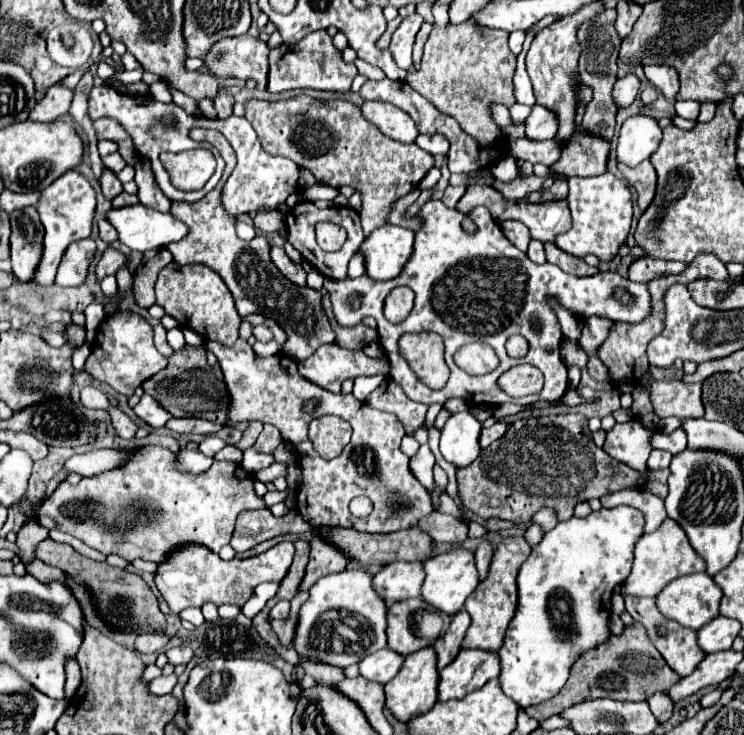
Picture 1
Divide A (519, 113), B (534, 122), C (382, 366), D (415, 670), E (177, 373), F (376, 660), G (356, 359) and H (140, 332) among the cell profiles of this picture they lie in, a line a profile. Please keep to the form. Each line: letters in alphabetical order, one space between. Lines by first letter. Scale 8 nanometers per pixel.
A
B
C G
D
E
F
H

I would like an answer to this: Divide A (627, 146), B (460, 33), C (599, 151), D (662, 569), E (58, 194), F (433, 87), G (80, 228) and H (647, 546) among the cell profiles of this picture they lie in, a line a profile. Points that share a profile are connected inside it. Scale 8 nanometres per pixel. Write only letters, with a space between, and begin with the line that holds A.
A
B F
C
D H
E G

